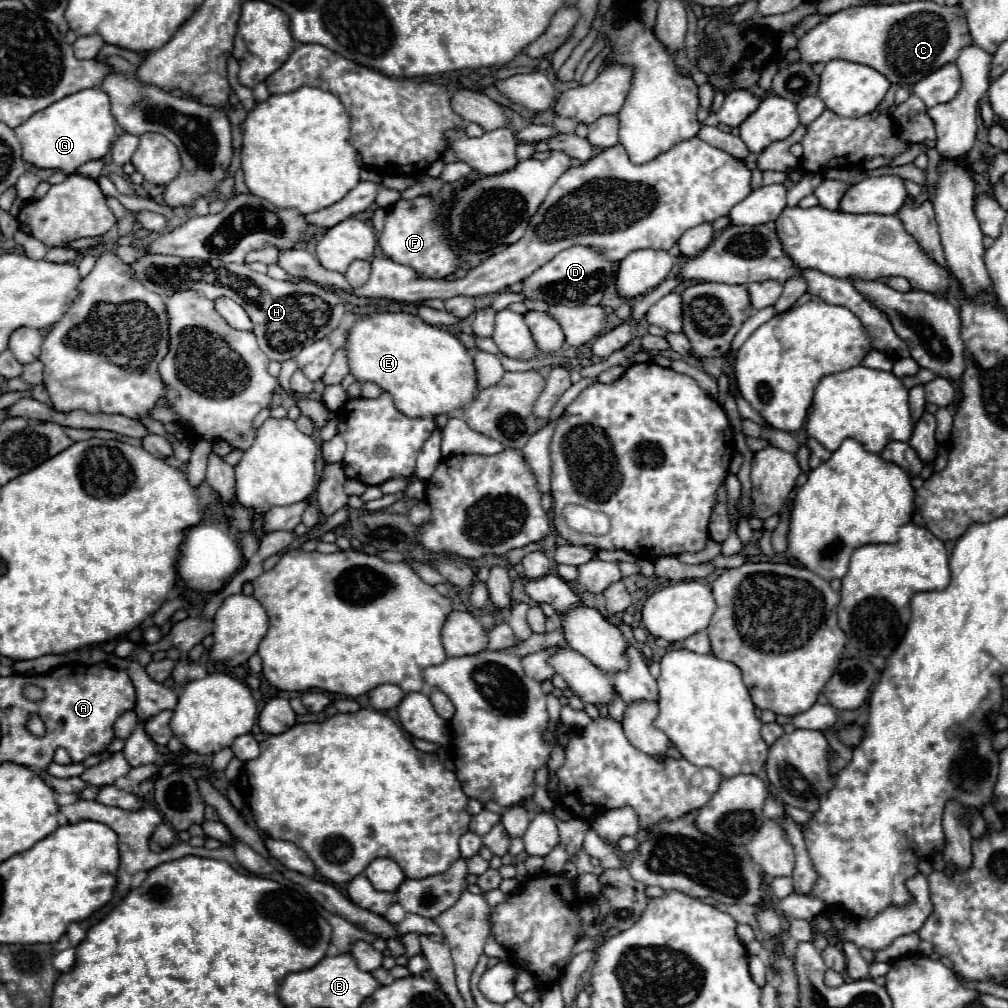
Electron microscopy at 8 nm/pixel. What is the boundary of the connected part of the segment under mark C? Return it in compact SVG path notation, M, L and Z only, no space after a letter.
M915 1L915 3L897 3L897 5L861 5L861 7L847 7L839 13L833 13L829 15L825 21L821 21L819 25L815 25L811 31L807 31L803 35L803 39L799 39L799 45L797 45L797 53L799 53L799 59L803 59L805 63L829 63L833 59L845 59L845 61L853 61L853 63L861 63L861 65L869 65L873 69L877 69L881 75L885 75L893 85L913 85L917 81L921 81L923 77L927 77L929 73L937 71L941 65L945 63L951 63L957 59L957 53L965 47L965 45L971 45L971 35L969 35L969 27L967 27L967 17L963 13L963 9L959 5L953 5L953 7L947 7L947 5L937 5L937 3L931 3L931 1Z

